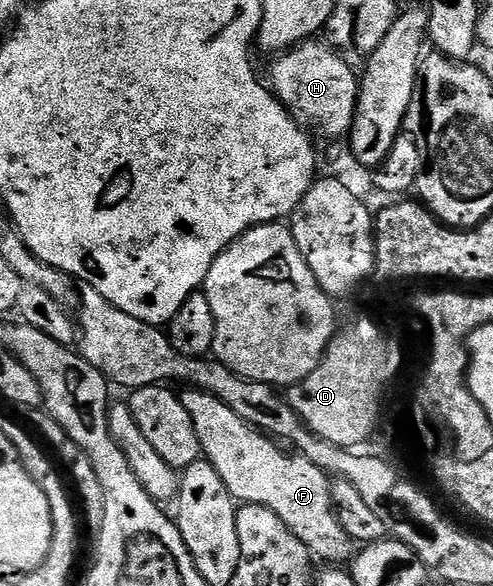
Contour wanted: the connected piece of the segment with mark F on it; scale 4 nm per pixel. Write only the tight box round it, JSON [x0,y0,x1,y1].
[181,390,353,566]

